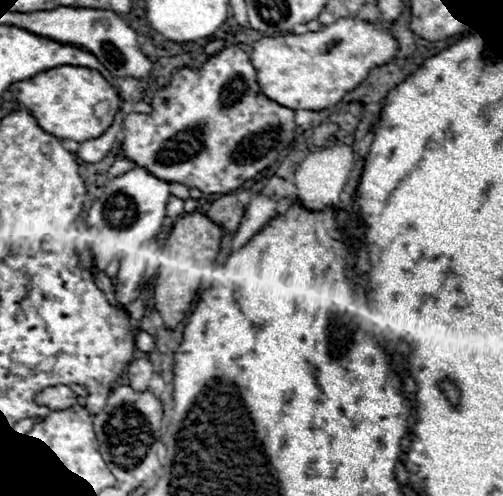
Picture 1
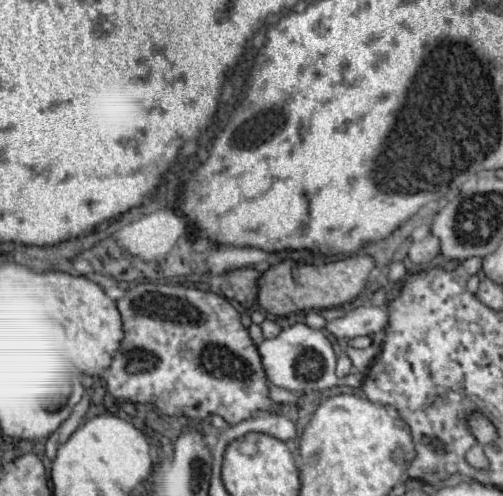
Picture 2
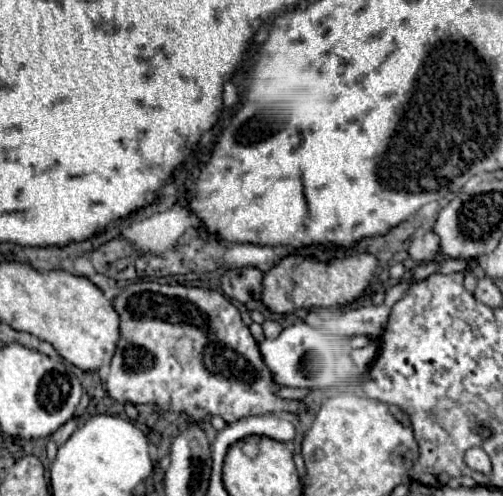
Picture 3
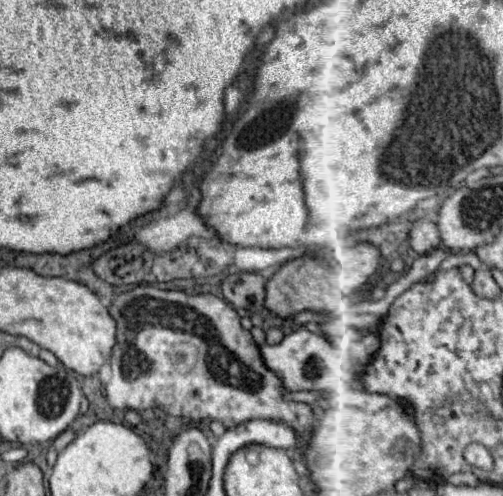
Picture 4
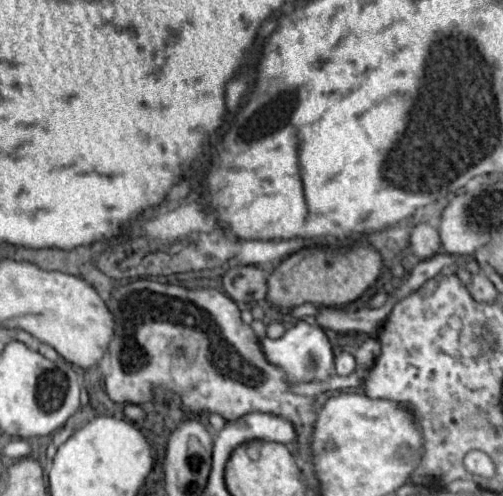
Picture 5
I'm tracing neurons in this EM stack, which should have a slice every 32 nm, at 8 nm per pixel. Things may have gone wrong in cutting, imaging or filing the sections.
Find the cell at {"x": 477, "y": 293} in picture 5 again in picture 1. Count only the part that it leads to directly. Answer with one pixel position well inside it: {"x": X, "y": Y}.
{"x": 60, "y": 397}

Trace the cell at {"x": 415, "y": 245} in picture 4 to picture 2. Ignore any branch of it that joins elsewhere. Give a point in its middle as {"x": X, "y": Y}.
{"x": 421, "y": 253}

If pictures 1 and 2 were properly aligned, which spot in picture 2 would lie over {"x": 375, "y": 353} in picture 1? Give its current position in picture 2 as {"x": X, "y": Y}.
{"x": 251, "y": 91}

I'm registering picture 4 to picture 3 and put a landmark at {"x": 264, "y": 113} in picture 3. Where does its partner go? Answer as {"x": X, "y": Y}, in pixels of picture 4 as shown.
{"x": 264, "y": 119}

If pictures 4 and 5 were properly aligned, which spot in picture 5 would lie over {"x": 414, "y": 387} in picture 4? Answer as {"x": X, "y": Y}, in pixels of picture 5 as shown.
{"x": 414, "y": 393}

